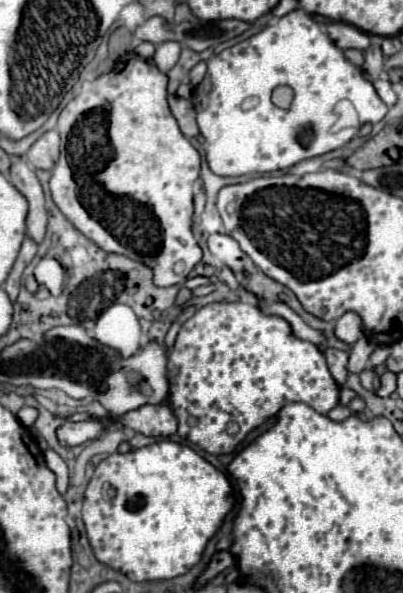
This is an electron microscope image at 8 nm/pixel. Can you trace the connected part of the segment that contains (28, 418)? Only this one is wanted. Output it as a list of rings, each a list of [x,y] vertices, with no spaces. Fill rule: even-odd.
[[[22,407],[22,409],[18,411],[18,419],[20,419],[22,425],[28,427],[28,429],[34,425],[36,417],[38,417],[38,409],[36,409],[36,407]]]

